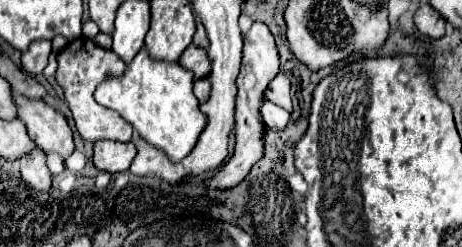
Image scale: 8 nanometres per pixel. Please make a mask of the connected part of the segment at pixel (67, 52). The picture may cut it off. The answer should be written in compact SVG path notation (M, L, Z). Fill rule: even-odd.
M83 38L81 40L73 40L69 42L57 56L57 72L55 72L55 78L59 82L59 86L63 88L65 92L65 100L71 108L71 114L75 118L75 124L77 124L77 130L81 134L83 140L89 140L89 142L97 142L97 140L115 140L115 142L129 142L131 140L131 126L113 110L109 108L103 108L101 104L95 102L93 94L97 90L97 86L107 80L107 78L119 78L123 76L123 70L125 70L125 64L123 60L119 60L119 56L115 56L115 52L111 50L103 50L99 46L93 44L93 40L89 38Z

